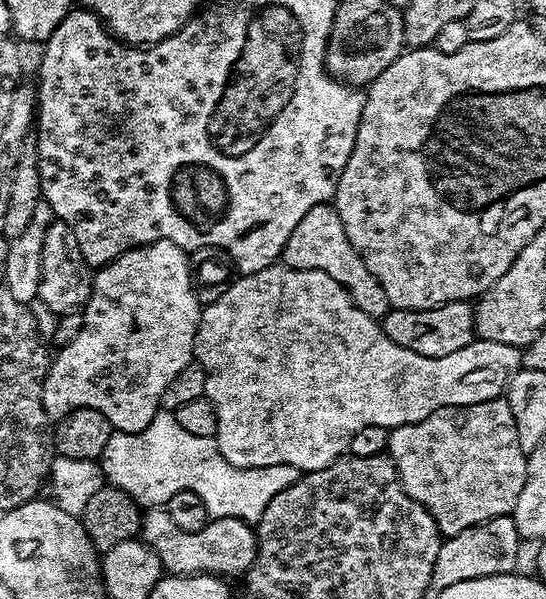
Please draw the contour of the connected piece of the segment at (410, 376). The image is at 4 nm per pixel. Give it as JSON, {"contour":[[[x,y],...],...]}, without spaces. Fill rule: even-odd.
{"contour":[[[275,263],[264,267],[264,271],[248,273],[231,280],[230,284],[226,286],[226,290],[201,310],[194,340],[193,360],[202,365],[206,372],[205,397],[210,400],[212,407],[216,407],[218,449],[224,455],[224,459],[228,459],[228,463],[232,463],[232,467],[267,469],[277,465],[287,465],[311,473],[317,469],[328,467],[333,461],[337,461],[339,457],[343,456],[349,450],[352,435],[356,435],[356,431],[361,431],[363,427],[375,425],[392,430],[397,425],[416,423],[420,419],[432,415],[432,411],[440,411],[449,405],[471,405],[472,403],[491,401],[493,397],[502,397],[505,394],[506,385],[510,381],[510,376],[521,368],[521,352],[521,348],[508,343],[492,343],[475,339],[468,347],[460,347],[460,351],[452,351],[452,355],[444,355],[443,357],[416,355],[416,351],[408,351],[404,347],[392,343],[392,339],[388,339],[388,335],[384,335],[381,324],[375,318],[364,315],[364,311],[357,309],[346,293],[346,288],[340,283],[336,283],[336,279],[332,279],[332,275],[324,275],[324,271],[290,269],[287,265]]]}

